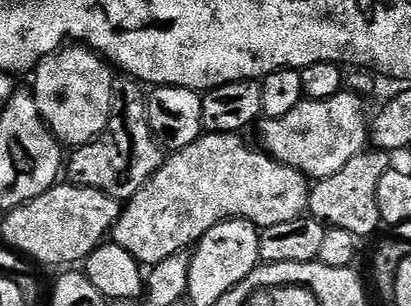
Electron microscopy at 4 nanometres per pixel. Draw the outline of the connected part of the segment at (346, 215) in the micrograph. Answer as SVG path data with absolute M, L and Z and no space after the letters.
M363 150L336 173L317 180L308 191L309 214L327 228L347 230L355 237L375 234L379 230L374 223L374 211L378 208L376 185L388 170L388 163L381 158L385 159L377 150Z

